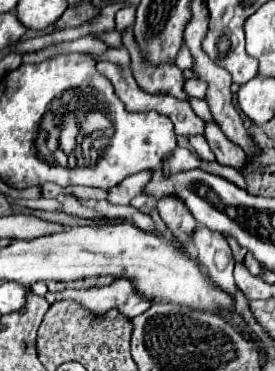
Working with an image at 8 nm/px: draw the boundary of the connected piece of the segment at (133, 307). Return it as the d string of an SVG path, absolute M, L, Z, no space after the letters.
M130 278L114 280L108 286L94 286L94 288L86 288L86 290L82 290L82 288L80 290L62 290L62 292L46 294L46 300L50 304L60 302L62 298L78 298L78 302L86 302L86 306L90 306L90 310L110 310L116 306L128 318L134 318L134 316L146 312L154 304L150 298L146 298L138 290L138 286L134 286L134 282Z

